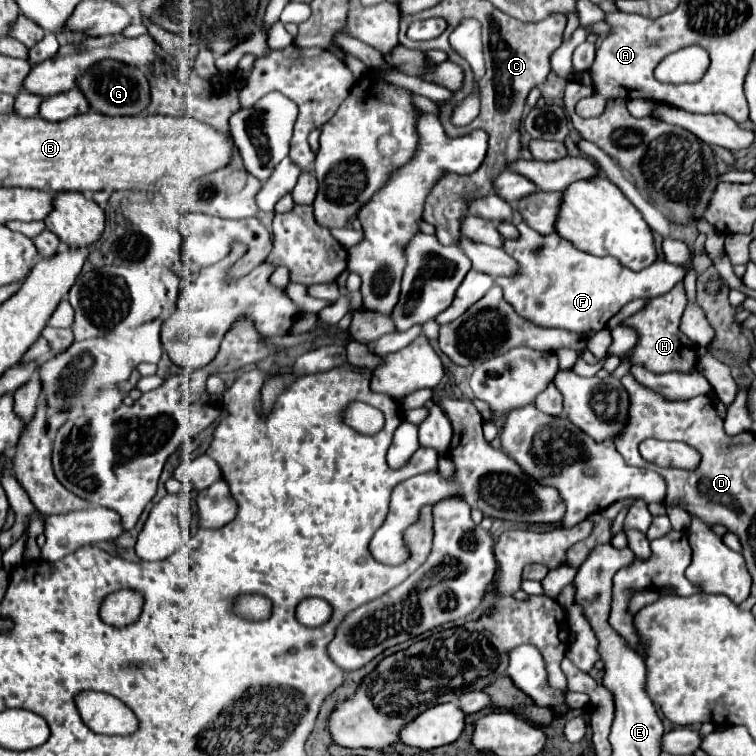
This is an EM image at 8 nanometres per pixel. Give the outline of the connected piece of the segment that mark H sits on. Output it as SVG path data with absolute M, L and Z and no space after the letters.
M676 283L672 291L666 295L650 299L640 311L624 319L622 323L626 327L632 327L640 339L636 343L636 349L628 351L624 359L628 359L632 365L634 363L644 363L648 371L694 371L696 367L696 343L690 341L682 331L680 331L680 319L688 307L688 297L684 291L684 283Z

